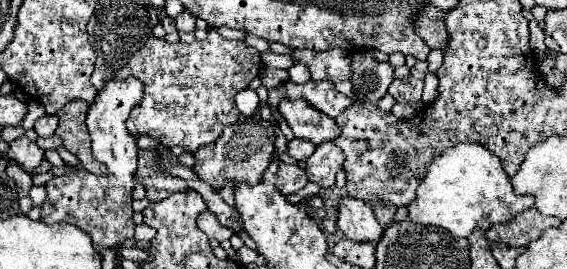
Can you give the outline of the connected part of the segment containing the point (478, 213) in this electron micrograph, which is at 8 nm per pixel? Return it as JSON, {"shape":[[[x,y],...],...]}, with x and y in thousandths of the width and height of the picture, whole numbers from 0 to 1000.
{"shape":[[[810,532],[753,621],[735,695],[735,740],[718,770],[721,814],[743,836],[781,844],[806,881],[827,881],[838,851],[862,851],[869,829],[901,822],[912,792],[940,770],[940,732],[908,725],[901,658],[884,628],[880,584],[845,532]]]}

